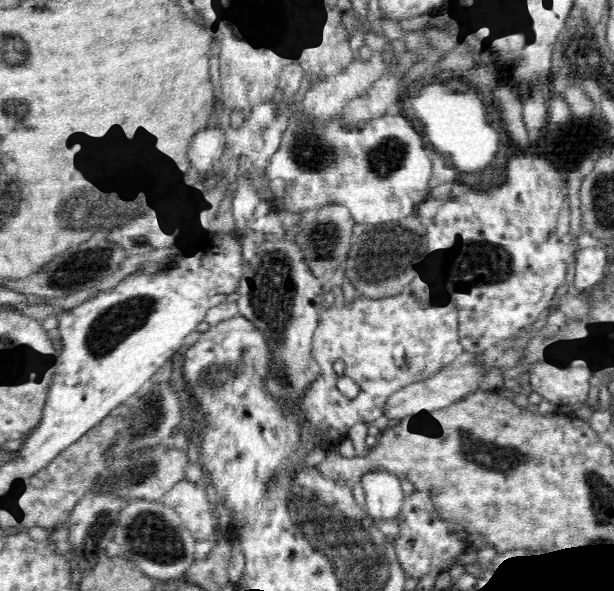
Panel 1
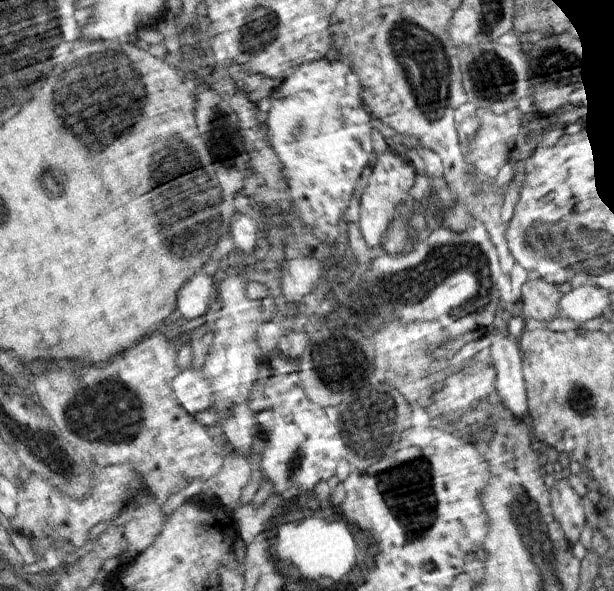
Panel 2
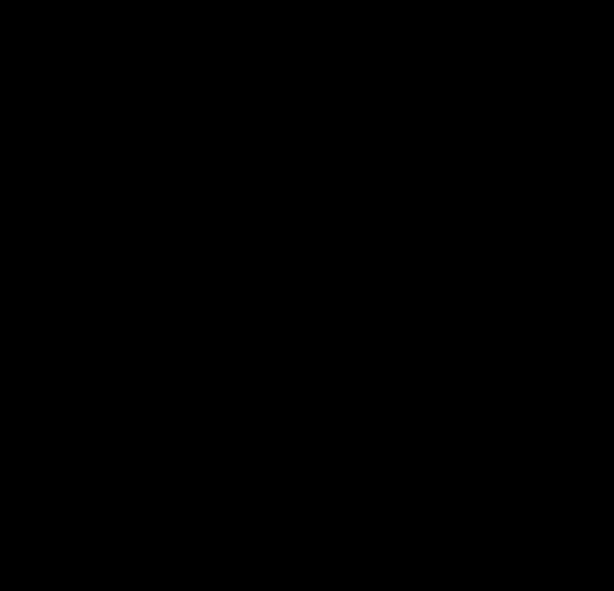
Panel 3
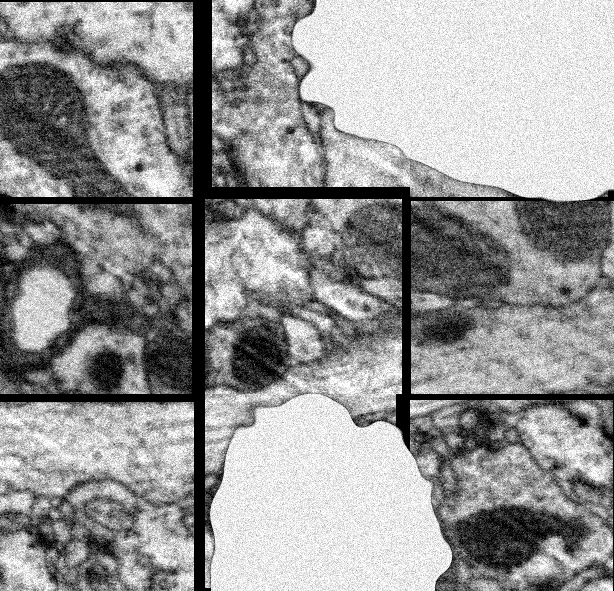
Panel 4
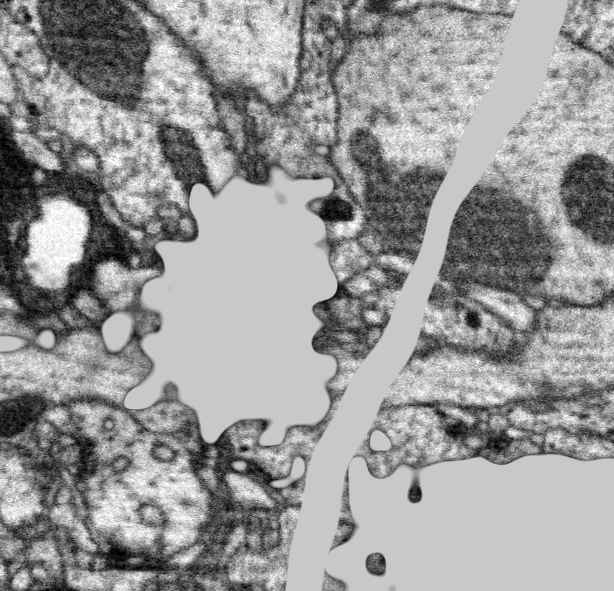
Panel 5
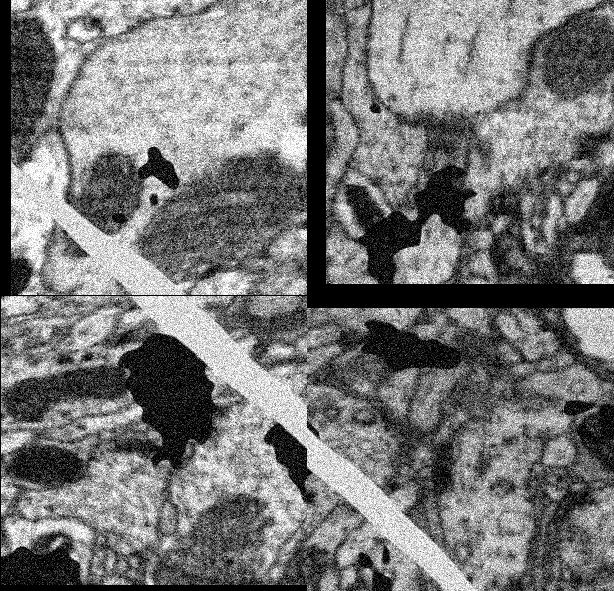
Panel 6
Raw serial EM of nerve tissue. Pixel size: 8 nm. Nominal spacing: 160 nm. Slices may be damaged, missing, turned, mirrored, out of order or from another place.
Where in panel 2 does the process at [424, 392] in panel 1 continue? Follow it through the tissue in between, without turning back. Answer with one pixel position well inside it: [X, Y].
[506, 360]

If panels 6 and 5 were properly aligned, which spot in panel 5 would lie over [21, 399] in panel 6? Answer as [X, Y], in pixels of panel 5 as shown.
[610, 411]

